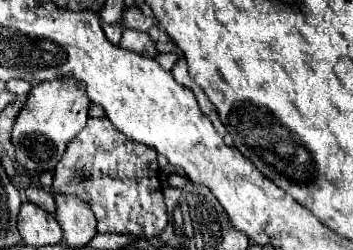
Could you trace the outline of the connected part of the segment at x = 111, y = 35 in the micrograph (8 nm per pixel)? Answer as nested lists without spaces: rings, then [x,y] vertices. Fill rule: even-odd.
[[[102,24],[106,38],[112,44],[120,44],[120,36],[122,36],[122,24]]]

